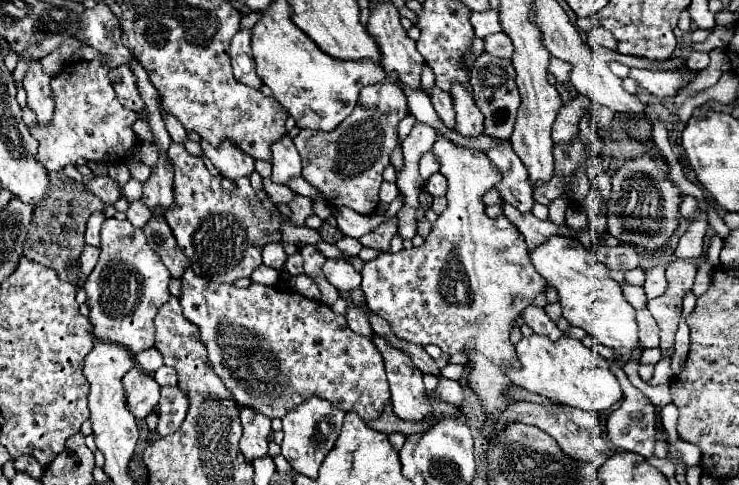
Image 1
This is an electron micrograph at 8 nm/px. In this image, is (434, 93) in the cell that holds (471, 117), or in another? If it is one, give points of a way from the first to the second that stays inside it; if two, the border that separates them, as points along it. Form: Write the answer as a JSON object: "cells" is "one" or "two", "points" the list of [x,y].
{"cells":"two","points":[[449,92],[449,94],[453,97],[454,109],[456,112],[455,129]]}

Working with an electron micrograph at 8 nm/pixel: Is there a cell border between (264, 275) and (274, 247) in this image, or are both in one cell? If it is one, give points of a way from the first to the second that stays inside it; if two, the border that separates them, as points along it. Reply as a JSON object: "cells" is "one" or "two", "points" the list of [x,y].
{"cells":"two","points":[[264,263],[267,266],[270,266],[271,268],[275,268],[275,270],[283,272]]}

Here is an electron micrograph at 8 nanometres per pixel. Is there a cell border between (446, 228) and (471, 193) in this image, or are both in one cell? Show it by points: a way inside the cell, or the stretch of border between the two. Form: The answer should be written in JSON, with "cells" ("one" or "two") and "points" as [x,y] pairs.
{"cells":"one","points":[[452,217]]}

